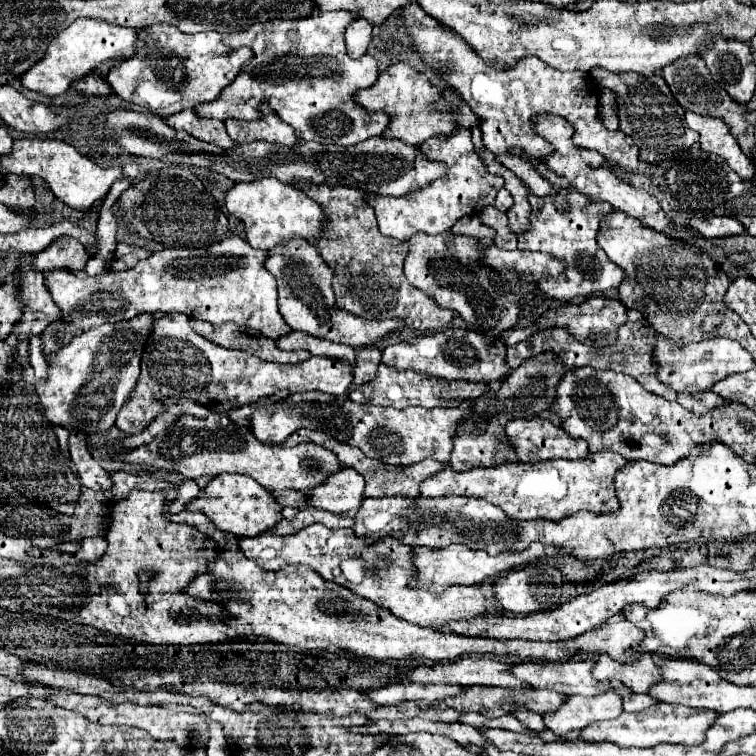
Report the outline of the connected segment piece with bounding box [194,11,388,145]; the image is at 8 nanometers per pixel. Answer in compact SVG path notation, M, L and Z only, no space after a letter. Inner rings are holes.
M332 11L308 19L284 21L274 19L256 23L246 31L226 33L224 43L232 49L250 47L254 57L240 69L240 77L212 105L198 105L198 117L208 119L240 119L256 121L258 107L266 99L268 107L292 129L298 139L334 145L356 145L384 133L388 115L368 113L354 103L352 95L376 83L378 71L368 71L368 65L352 65L344 55L344 29L356 19L356 13Z

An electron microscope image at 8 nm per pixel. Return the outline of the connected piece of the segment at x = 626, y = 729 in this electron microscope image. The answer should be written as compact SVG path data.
M658 703L640 713L622 713L612 721L598 721L582 729L582 739L586 741L612 741L620 747L654 747L660 743L680 743L680 745L700 745L704 733L712 727L718 713L708 709L690 709L684 705Z

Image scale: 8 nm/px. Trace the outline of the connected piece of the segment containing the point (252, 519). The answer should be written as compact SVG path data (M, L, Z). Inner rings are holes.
M232 473L214 477L204 489L200 489L200 495L196 499L184 505L184 509L204 513L220 531L232 533L236 537L256 537L258 533L264 533L282 521L282 507L276 503L274 495L268 489L258 485L248 475Z

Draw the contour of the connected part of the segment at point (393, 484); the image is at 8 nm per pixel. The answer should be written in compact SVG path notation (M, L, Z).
M300 429L296 433L292 433L288 437L288 441L284 441L282 445L284 447L292 447L292 445L298 445L302 441L312 441L312 443L318 443L318 445L324 445L324 449L336 453L336 457L340 457L340 465L344 467L352 467L356 469L358 473L362 473L362 477L366 479L366 489L364 489L364 497L392 497L392 495L404 495L404 497L418 497L420 495L420 483L428 477L432 477L434 473L438 473L442 469L442 465L434 459L424 459L420 463L414 463L414 465L408 465L408 467L392 467L392 465L384 465L376 459L370 459L366 457L360 449L352 447L352 445L346 445L346 443L340 443L332 437L328 437L326 433L320 433L320 431L312 431L312 429Z

